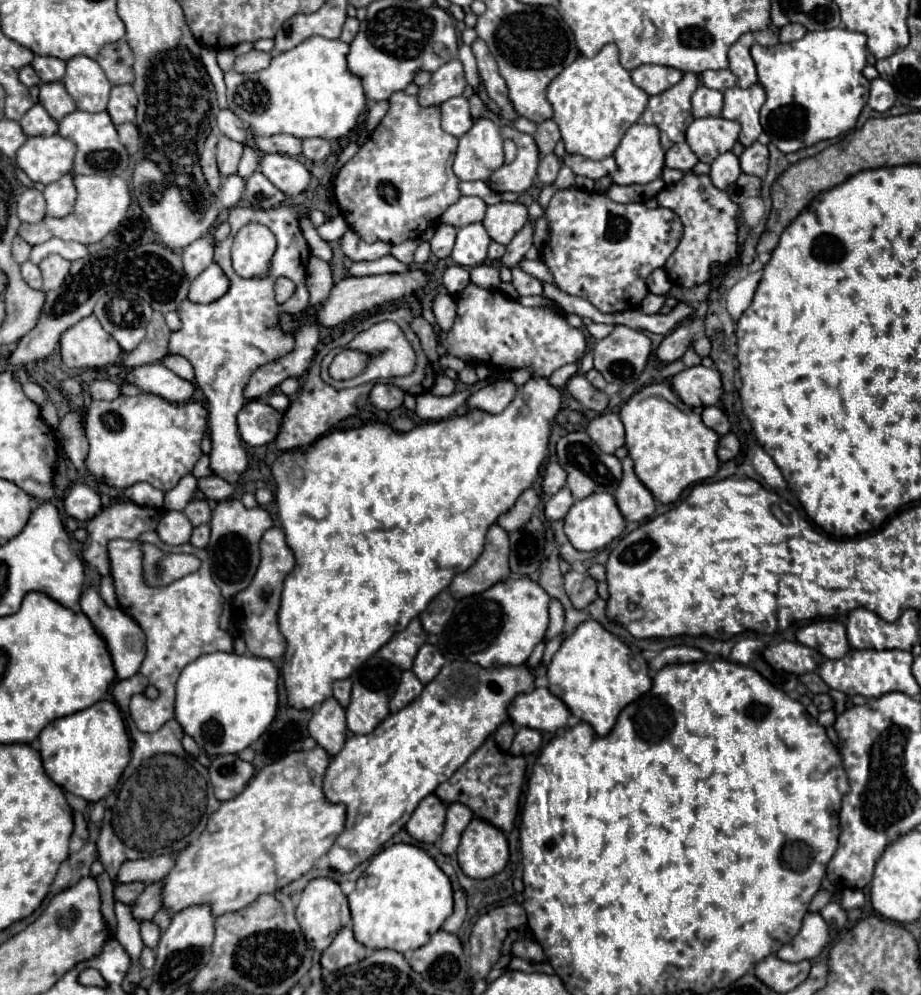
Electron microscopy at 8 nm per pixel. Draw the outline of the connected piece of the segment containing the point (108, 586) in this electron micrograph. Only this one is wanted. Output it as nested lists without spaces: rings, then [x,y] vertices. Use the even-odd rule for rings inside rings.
[[[111,576],[101,578],[101,594],[103,594],[103,600],[105,600],[109,606],[117,606],[117,598],[115,598],[115,588],[113,588]]]

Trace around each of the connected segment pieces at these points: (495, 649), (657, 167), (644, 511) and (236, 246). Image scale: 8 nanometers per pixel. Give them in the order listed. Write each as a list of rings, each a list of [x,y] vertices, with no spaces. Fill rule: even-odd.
[[[507,578],[503,582],[497,582],[489,590],[461,598],[457,602],[457,608],[453,612],[451,622],[441,632],[439,638],[439,652],[445,656],[447,662],[453,660],[469,660],[483,668],[495,668],[495,666],[521,666],[531,656],[533,648],[543,640],[547,624],[549,624],[549,594],[533,580],[529,578]]]
[[[635,122],[623,136],[621,144],[615,150],[617,172],[613,182],[621,186],[629,184],[647,184],[661,176],[665,166],[665,152],[659,142],[659,128],[645,122]]]
[[[629,456],[623,460],[623,478],[617,486],[615,500],[621,514],[633,522],[641,522],[655,512],[655,500],[651,492],[635,476],[633,460]]]
[[[249,222],[233,238],[233,268],[241,278],[267,278],[271,254],[275,254],[275,236],[263,224]]]

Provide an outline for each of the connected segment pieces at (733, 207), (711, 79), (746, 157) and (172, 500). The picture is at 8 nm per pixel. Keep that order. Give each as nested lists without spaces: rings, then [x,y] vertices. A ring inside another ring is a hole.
[[[687,172],[681,182],[663,188],[657,194],[657,204],[673,210],[685,228],[677,250],[665,264],[665,272],[673,284],[685,288],[699,286],[709,280],[713,262],[729,264],[737,258],[737,204],[731,202],[725,190],[715,188],[707,174]]]
[[[727,68],[725,70],[705,70],[701,74],[701,78],[703,78],[703,84],[707,88],[719,90],[719,92],[725,92],[727,88],[731,88],[731,86],[737,84],[735,74],[731,70],[727,70]]]
[[[753,142],[749,148],[743,150],[739,160],[741,160],[741,170],[745,174],[753,174],[753,176],[759,176],[759,178],[763,178],[767,174],[769,152],[767,152],[765,144]]]
[[[187,474],[187,478],[183,478],[175,488],[165,492],[165,508],[181,512],[193,498],[195,490],[197,490],[197,478],[193,478],[193,474]]]

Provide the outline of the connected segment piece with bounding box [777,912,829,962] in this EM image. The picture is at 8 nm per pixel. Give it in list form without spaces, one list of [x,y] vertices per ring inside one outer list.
[[[809,912],[803,918],[803,926],[801,926],[799,934],[789,944],[781,946],[777,956],[785,962],[813,960],[827,942],[829,942],[829,928],[827,928],[825,920],[821,918],[821,914]]]

